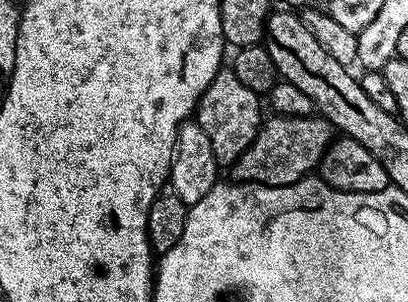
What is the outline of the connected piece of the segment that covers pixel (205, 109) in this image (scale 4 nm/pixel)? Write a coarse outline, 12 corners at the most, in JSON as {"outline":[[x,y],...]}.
{"outline":[[221,67],[196,104],[217,166],[231,167],[262,124],[261,94]]}

